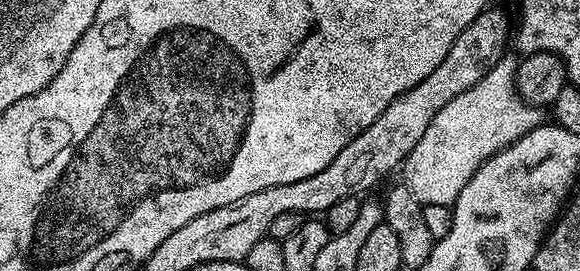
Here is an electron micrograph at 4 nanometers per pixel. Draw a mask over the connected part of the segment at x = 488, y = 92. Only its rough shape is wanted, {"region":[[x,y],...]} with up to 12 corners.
{"region":[[503,57],[402,162],[423,206],[453,206],[483,163],[543,124]]}

